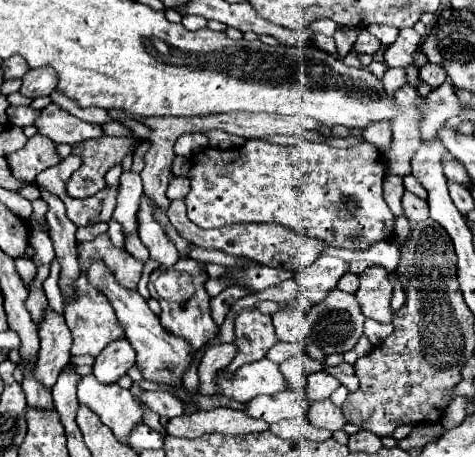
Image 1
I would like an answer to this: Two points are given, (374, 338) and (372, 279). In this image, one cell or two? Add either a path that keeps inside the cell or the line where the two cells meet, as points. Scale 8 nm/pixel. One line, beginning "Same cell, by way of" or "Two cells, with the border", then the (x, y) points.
Two cells, with the border (366, 318), (371, 318), (373, 320), (379, 321), (384, 325), (388, 325), (388, 323), (392, 322)

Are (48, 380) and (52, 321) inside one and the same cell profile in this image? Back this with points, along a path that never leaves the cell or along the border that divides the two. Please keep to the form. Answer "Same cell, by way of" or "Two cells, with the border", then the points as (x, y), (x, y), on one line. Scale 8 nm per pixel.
Same cell, by way of (41, 368), (45, 351), (46, 333)

